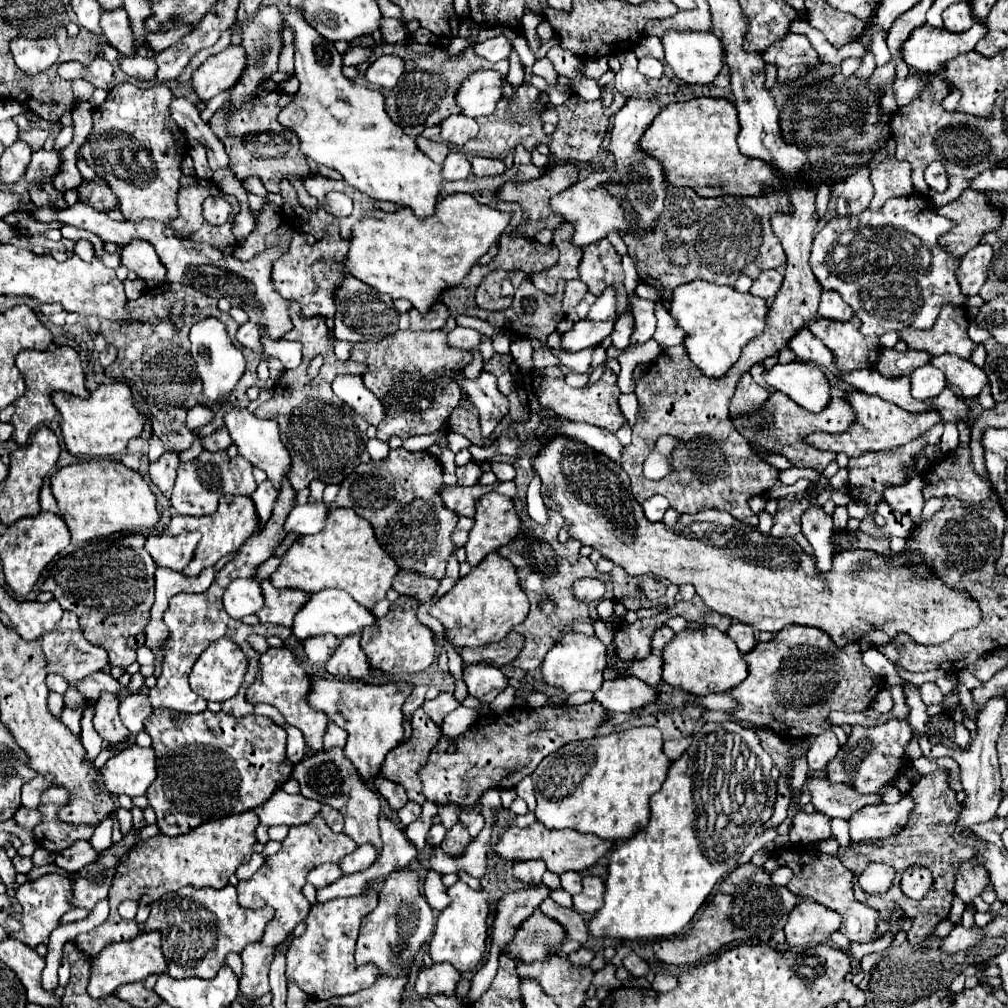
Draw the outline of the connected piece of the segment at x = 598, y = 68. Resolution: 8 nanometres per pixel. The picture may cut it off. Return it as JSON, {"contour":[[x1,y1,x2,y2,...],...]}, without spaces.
{"contour":[[603,55,603,57,592,58,591,60,587,60,585,63,585,67,583,67,583,75,587,75,589,79,599,79,604,73,607,72,607,55]]}

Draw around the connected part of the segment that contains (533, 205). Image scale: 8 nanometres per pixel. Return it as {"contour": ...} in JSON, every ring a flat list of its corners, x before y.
{"contour":[[567,163,567,165,555,165,555,167,549,167,549,171,545,173,545,177,539,177,535,181,527,181,527,183,505,183,501,185,501,189,497,191,499,193,499,201,507,201,507,203,519,203,521,209,523,209,523,221,519,225,519,233,525,237,525,239,531,239,537,231,541,229,557,229,563,219,559,215,555,215,551,209,549,209,549,199,561,191,565,191,567,187,571,187,579,177,579,169,573,165,573,163]]}

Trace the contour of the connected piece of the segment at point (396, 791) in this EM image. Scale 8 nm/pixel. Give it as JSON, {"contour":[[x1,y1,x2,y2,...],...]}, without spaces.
{"contour":[[381,775,375,779,375,789,387,799,387,803,393,811,399,811,409,801,407,795,405,795,405,789,401,789,401,785,397,785,397,783,381,777]]}

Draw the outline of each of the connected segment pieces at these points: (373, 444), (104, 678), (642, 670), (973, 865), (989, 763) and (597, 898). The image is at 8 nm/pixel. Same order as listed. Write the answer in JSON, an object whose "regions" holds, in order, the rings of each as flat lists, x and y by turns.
{"regions":[[[369,439,369,443,367,443,367,451,369,451,369,455,371,455,373,461,381,461,381,459,387,457,387,453,389,453,389,445,387,445,385,441,379,441,379,439]],[[105,671,93,673,93,677,85,677,85,681,77,681,77,687,81,689,81,693,85,693,85,697,89,697,89,701,95,699,103,691,109,691,109,693,121,693,123,691,123,695,127,693,127,689,121,689,121,685]],[[613,645,613,651,615,651,613,665,605,667,605,673,603,673,605,679,617,679,617,677,623,677,623,675,631,675,631,677,637,677,637,679,645,681,647,685,653,685,653,687,657,683,661,683,661,665,663,665,663,659,659,655,651,653,645,659,623,661,623,659,617,657,617,647,615,645]],[[963,861,957,867,957,877,955,877,955,895,963,899,963,903,973,903,973,899,985,889,989,883,989,875,985,867,977,861]],[[993,697,993,699,989,699,987,705,983,707,983,711,977,715,977,719,979,719,977,725,979,725,979,729,977,729,977,733,975,733,975,737,971,739,971,743,969,743,967,749,953,747,951,743,929,745,929,735,921,735,921,739,919,739,919,745,921,745,923,755,927,755,927,757,939,757,939,753,943,753,943,755,953,757,953,759,959,763,959,767,961,767,963,791,967,793,967,797,965,797,965,801,963,801,963,809,961,809,959,819,957,819,957,831,993,819,993,817,995,817,995,811,997,811,997,807,999,807,999,803,1001,803,1001,799,1003,799,1003,793,1001,793,1001,775,999,775,999,763,997,763,997,749,995,749,995,743,997,743,997,737,999,737,999,731,1001,731,1001,725,1003,725,1005,715,1007,715,1007,699,1003,699,1003,697]],[[587,875,583,877,583,891,573,897,573,907,579,913,597,913,603,905,603,893,605,893,605,883,601,877]]]}

